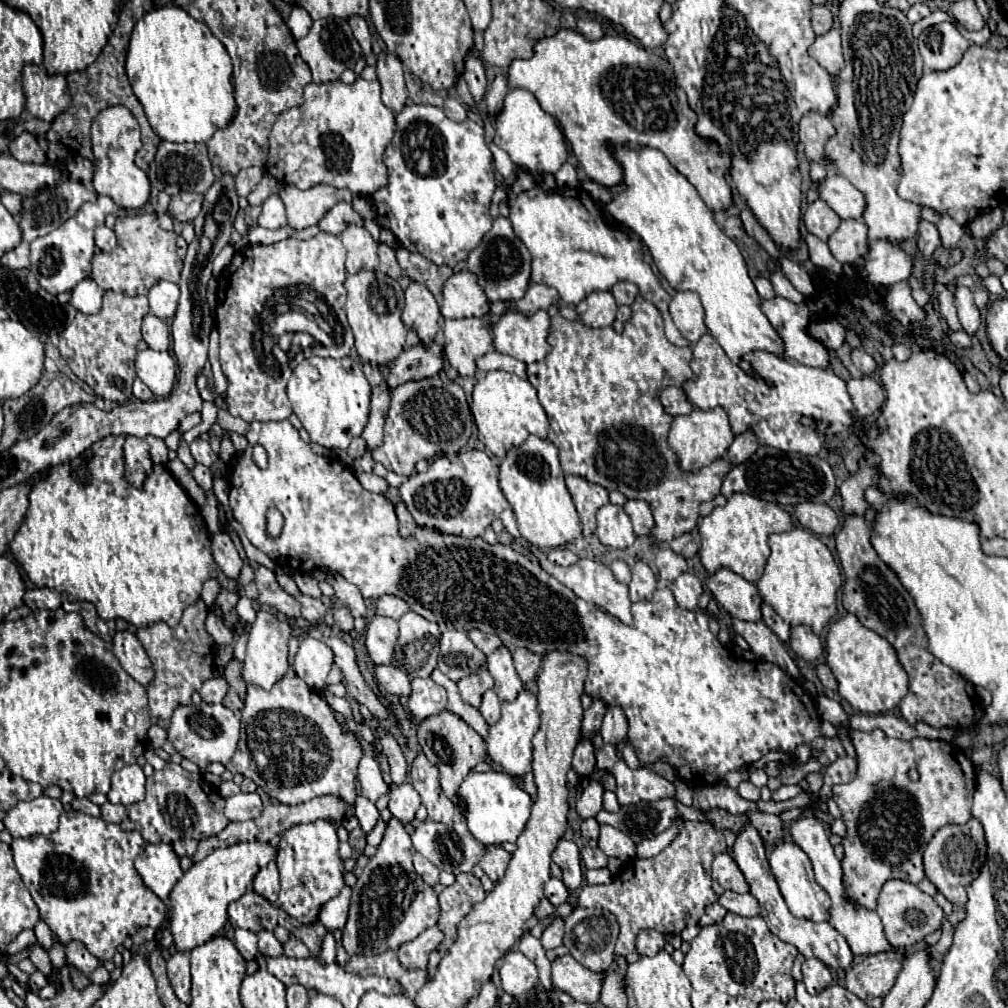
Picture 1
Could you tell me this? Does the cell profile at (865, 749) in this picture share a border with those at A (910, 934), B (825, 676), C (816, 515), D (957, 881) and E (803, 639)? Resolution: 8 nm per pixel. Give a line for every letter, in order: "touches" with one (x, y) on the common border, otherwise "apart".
A: touches (890, 880)
B: apart
C: apart
D: touches (931, 839)
E: apart

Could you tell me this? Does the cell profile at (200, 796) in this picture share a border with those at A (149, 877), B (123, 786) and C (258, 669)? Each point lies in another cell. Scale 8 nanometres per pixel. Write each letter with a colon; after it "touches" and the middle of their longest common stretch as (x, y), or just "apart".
A: touches (160, 842)
B: touches (142, 798)
C: apart

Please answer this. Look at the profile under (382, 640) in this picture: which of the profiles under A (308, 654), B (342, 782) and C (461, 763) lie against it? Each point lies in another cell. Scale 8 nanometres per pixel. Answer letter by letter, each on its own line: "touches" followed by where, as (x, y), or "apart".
A: apart
B: apart
C: apart

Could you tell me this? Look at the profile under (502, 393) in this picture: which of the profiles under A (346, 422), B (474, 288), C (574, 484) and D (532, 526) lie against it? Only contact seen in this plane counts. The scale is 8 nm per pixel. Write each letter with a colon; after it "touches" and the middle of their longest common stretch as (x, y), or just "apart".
A: apart
B: apart
C: apart
D: touches (521, 444)

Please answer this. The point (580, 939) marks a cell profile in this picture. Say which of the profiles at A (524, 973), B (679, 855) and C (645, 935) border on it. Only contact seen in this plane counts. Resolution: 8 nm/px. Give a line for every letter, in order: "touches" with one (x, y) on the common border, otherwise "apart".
A: apart
B: touches (615, 918)
C: apart

